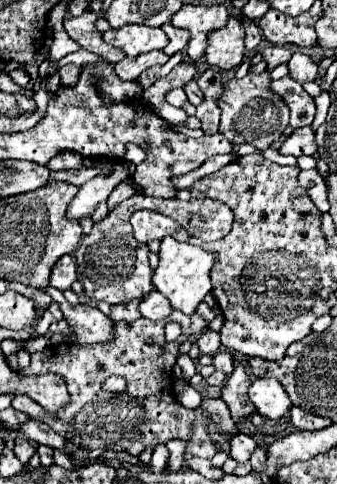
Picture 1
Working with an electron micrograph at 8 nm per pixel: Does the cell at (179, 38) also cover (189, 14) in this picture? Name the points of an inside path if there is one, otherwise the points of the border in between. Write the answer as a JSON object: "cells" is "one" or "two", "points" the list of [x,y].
{"cells":"two","points":[[172,20],[173,24],[176,27],[184,28],[190,34],[188,46],[187,48],[185,48],[184,52]]}

